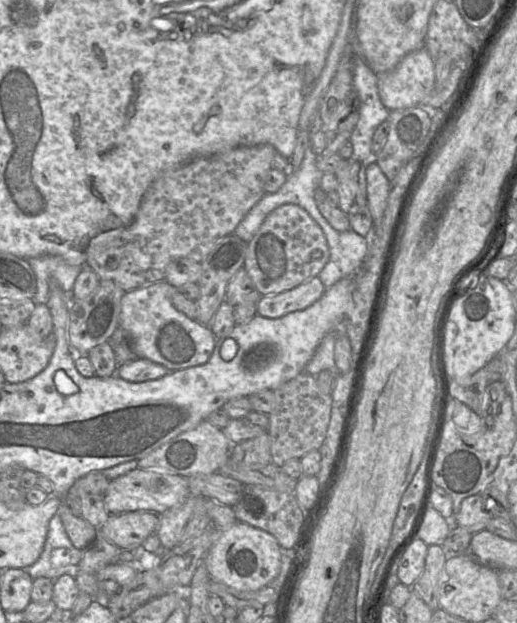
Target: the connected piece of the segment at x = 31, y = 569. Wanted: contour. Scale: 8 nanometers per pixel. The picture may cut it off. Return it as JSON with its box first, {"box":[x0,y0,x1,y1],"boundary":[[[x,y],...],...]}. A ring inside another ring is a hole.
{"box":[24,513,84,579],"boundary":[[[56,513],[49,521],[48,532],[43,551],[39,559],[24,569],[32,579],[46,577],[57,579],[63,574],[75,576],[76,566],[84,550],[77,549],[71,543],[60,516]]]}

